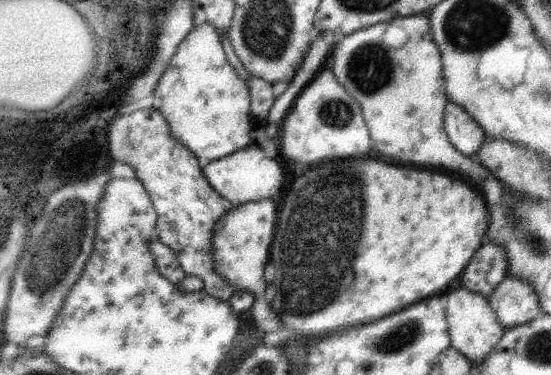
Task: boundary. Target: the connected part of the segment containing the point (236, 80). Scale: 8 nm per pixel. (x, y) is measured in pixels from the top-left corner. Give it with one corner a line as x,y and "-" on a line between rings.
210,22
194,26
185,40
181,41
177,52
170,60
171,64
159,78
153,93
155,100
152,108
161,112
169,123
172,137
193,152
202,168
213,159
227,157
250,146
254,138
253,126
257,122
250,108
250,90
225,58
219,38
220,33

